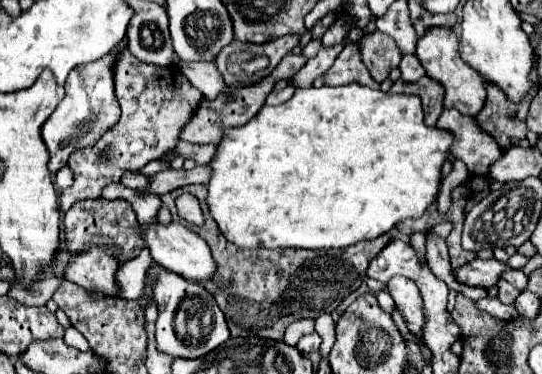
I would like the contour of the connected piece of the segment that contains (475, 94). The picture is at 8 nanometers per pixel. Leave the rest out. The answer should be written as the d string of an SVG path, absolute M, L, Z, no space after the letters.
M445 26L427 28L425 34L419 36L419 40L417 40L415 54L417 54L419 62L425 66L427 76L435 78L443 86L443 90L445 90L443 108L455 108L465 116L475 116L475 112L479 112L483 108L485 82L475 70L471 70L471 66L467 66L467 62L463 62L459 58L459 40L453 34L453 30L449 30Z

